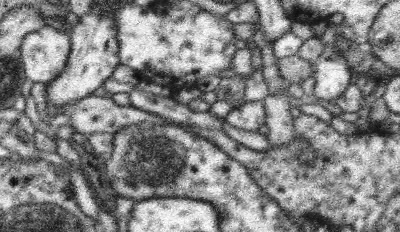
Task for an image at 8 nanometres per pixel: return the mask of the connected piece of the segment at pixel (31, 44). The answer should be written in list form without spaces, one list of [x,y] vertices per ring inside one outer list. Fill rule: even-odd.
[[[42,26],[27,33],[19,47],[25,77],[36,83],[50,83],[62,73],[70,48],[68,32]]]

